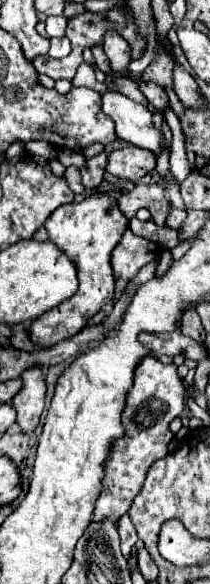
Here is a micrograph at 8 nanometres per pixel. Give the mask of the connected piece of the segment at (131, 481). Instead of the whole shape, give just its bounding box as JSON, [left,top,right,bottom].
[93,357,185,521]

